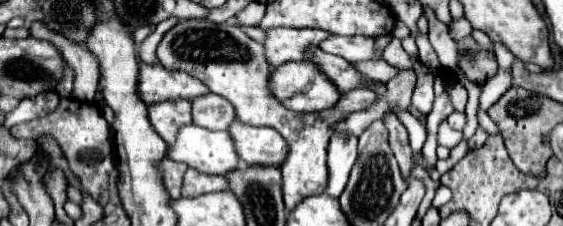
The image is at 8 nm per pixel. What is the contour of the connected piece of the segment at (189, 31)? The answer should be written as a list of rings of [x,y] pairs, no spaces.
[[[180,20],[174,28],[170,28],[158,44],[158,60],[168,70],[182,70],[198,78],[206,84],[214,94],[224,96],[236,108],[238,120],[250,126],[270,126],[278,130],[284,140],[290,144],[288,160],[282,166],[282,180],[284,180],[284,204],[286,208],[294,208],[298,200],[306,196],[322,194],[326,190],[328,168],[326,168],[326,150],[330,140],[330,124],[338,124],[338,120],[346,120],[350,112],[368,108],[376,94],[372,90],[352,90],[344,94],[334,108],[326,110],[326,114],[314,112],[314,128],[304,126],[304,114],[290,112],[282,108],[274,96],[270,96],[268,80],[272,66],[266,60],[264,46],[254,42],[244,30],[236,24],[216,24],[208,20]]]

